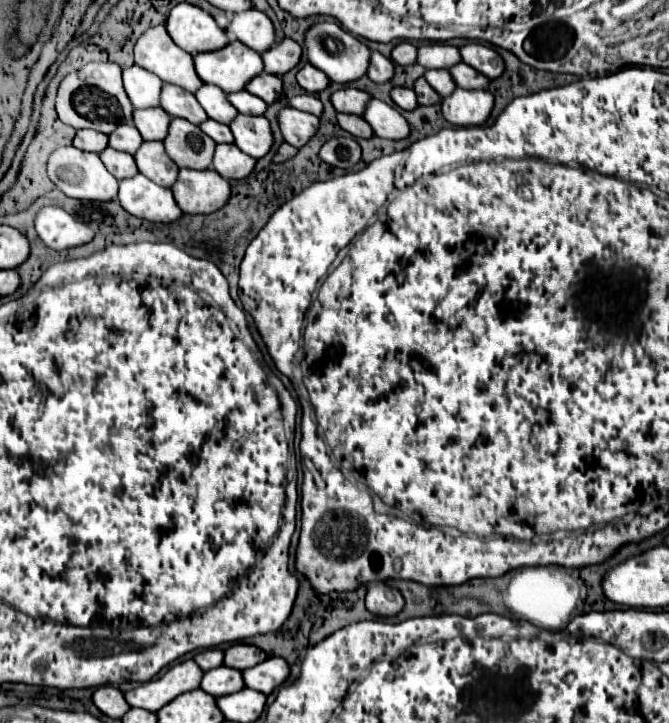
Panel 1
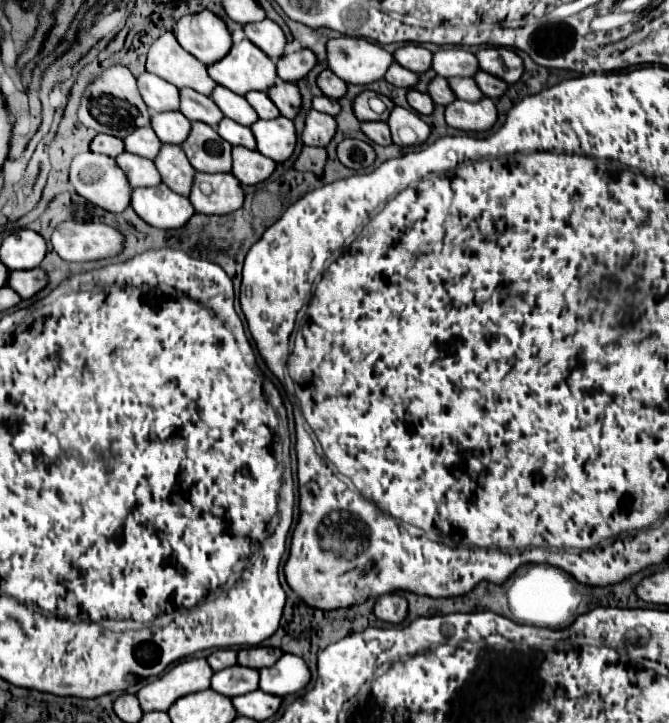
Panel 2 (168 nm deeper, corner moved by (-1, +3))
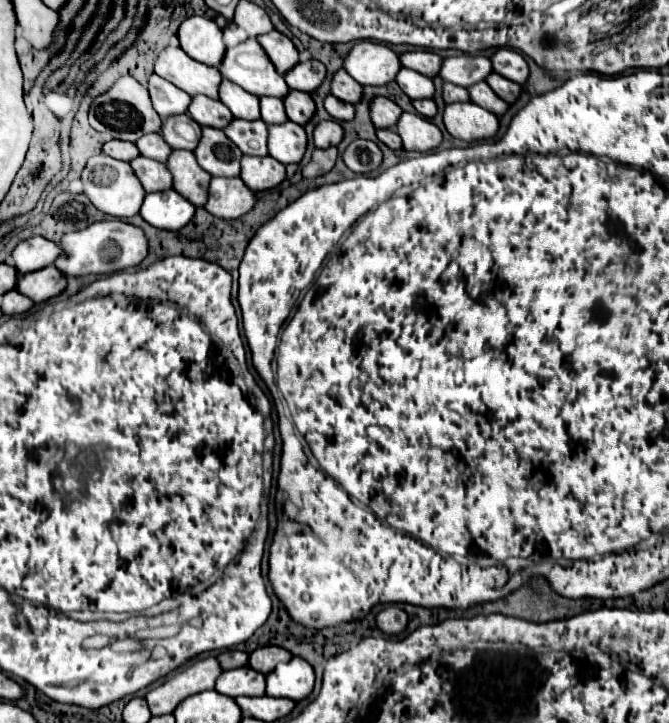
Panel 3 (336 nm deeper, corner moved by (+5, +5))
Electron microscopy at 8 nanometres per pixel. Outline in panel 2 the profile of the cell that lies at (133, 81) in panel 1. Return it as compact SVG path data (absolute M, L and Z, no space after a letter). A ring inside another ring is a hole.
M145 72L137 78L137 86L151 112L179 110L179 88L165 82L163 78Z

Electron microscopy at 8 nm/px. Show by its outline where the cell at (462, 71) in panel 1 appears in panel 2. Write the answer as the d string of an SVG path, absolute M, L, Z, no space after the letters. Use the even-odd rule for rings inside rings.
M483 70L475 74L475 82L477 82L477 86L483 90L483 94L489 96L489 98L493 98L493 100L501 98L501 96L505 94L507 86L509 86L507 82L499 80L497 76L493 76L493 74L489 74L489 72L483 72Z

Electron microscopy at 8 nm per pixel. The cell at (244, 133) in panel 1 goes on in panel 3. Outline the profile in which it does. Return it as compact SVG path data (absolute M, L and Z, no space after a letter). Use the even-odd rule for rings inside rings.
M287 120L283 124L267 126L267 132L269 156L279 160L281 164L297 164L303 158L307 146L307 134L303 126Z

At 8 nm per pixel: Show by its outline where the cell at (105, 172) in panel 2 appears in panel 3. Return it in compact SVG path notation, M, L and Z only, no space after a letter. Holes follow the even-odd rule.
M105 154L91 156L81 172L81 182L85 186L85 196L91 200L91 204L101 210L103 214L117 216L117 218L129 218L139 214L141 208L141 196L145 196L145 190L141 188L141 182L133 174L131 166L127 162L109 158Z

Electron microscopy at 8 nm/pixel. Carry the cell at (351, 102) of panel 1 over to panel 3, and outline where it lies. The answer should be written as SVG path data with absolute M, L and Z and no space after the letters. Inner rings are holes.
M375 96L369 104L369 116L371 116L371 122L375 124L375 128L393 128L397 124L397 116L401 112L403 110L385 96Z

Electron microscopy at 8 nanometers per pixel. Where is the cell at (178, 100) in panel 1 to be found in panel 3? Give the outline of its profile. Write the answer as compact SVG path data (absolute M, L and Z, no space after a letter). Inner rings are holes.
M193 96L191 104L187 108L187 114L201 126L211 126L211 128L225 128L229 120L233 120L233 114L223 108L219 100L207 98L207 96Z

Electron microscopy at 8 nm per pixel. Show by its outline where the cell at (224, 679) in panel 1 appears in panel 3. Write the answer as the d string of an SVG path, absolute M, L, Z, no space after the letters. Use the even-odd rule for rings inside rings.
M243 666L235 670L223 670L217 678L215 690L219 694L237 698L237 696L263 696L265 694L265 674Z

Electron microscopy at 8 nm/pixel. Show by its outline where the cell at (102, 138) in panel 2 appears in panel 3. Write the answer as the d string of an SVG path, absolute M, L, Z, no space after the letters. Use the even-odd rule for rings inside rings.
M109 140L103 144L103 152L111 158L117 160L133 160L135 156L139 156L137 148L133 142L121 142L121 140Z

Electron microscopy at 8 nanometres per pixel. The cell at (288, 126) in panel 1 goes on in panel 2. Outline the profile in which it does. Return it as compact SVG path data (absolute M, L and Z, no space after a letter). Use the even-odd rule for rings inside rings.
M311 110L305 120L303 130L303 142L307 146L327 146L337 132L337 122L333 116Z

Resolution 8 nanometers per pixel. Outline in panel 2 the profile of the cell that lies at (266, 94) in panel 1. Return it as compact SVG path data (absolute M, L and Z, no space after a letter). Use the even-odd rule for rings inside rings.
M277 80L277 84L267 90L267 94L273 100L273 104L279 108L281 116L287 116L287 118L293 120L299 114L299 110L301 110L301 92L295 84Z

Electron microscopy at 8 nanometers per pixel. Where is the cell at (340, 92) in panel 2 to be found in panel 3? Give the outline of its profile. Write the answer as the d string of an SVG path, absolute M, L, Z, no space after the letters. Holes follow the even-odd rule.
M343 68L337 70L333 74L333 80L331 80L331 94L343 102L349 102L349 104L355 104L359 102L361 98L361 84L357 84L353 78L349 78Z

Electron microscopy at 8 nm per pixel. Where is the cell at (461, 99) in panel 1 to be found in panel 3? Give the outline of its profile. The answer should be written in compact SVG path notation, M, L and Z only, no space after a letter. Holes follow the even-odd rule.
M473 102L447 104L443 112L443 122L453 138L465 142L491 138L499 130L497 116Z

